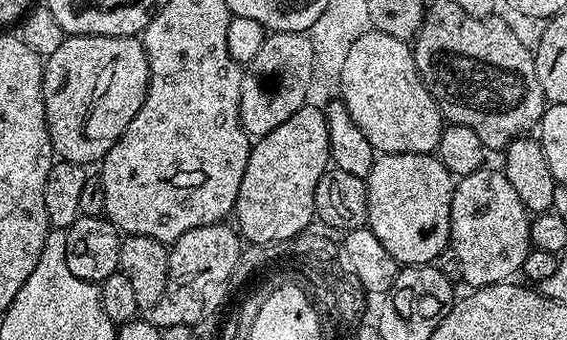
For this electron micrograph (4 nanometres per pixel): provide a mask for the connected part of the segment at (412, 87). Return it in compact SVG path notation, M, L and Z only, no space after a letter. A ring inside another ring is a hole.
M367 31L354 41L342 68L340 99L350 117L354 117L354 125L362 129L362 137L370 141L377 153L435 152L446 126L440 106L418 73L412 47L398 37L386 37L381 31Z

